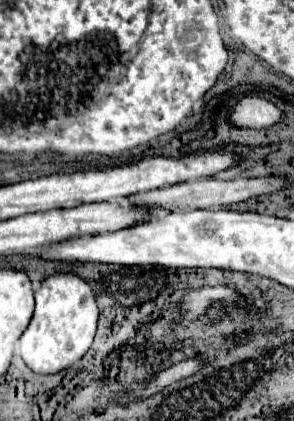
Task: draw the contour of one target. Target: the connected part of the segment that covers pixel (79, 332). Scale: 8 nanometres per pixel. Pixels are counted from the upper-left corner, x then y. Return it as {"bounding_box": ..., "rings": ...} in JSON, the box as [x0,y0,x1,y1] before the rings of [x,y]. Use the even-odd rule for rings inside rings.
{"bounding_box":[18,273,100,373],"rings":[[[70,273],[46,277],[34,295],[34,315],[26,331],[20,335],[18,353],[34,373],[58,373],[74,365],[90,349],[100,315],[96,297],[86,279]]]}

